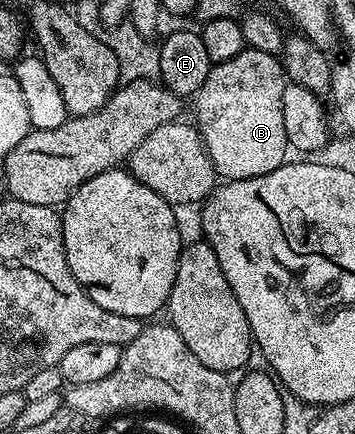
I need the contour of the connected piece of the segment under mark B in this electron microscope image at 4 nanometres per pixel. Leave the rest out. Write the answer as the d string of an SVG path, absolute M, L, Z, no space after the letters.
M251 47L236 53L232 61L211 66L208 78L196 96L196 126L214 170L223 180L260 177L287 162L284 125L287 82L279 56L260 53Z

